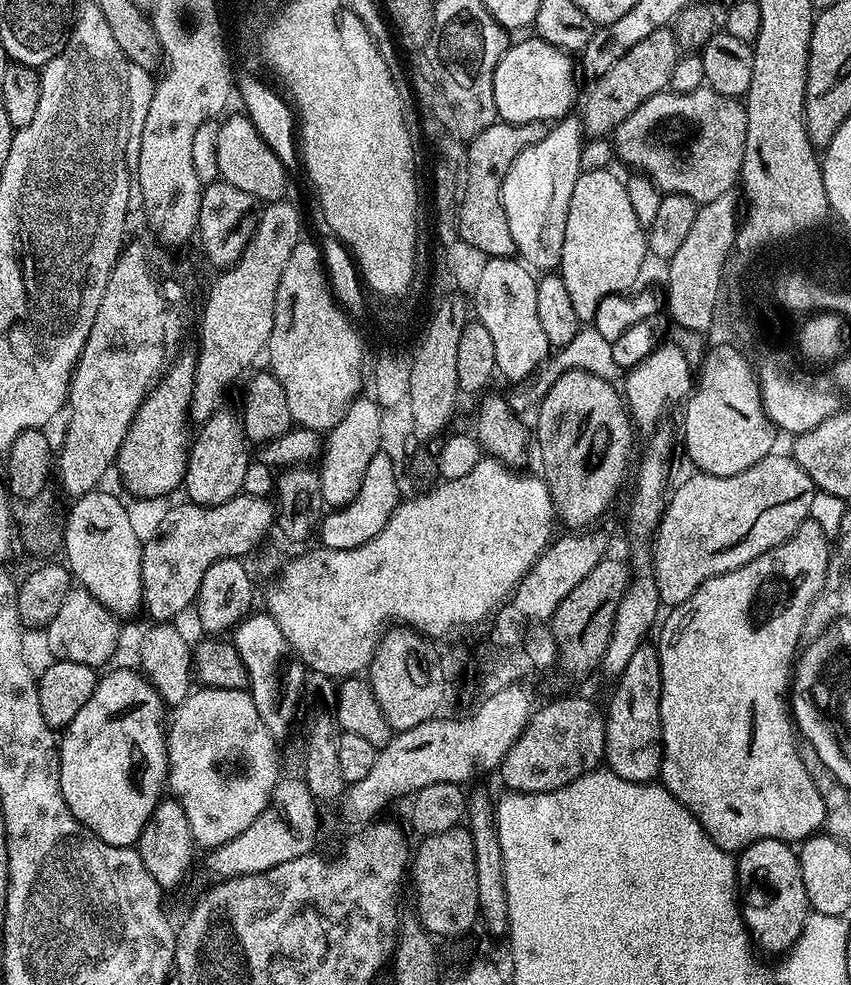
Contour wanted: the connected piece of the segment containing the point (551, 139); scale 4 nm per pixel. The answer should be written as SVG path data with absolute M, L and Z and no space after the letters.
M564 118L553 123L542 142L534 142L534 146L526 146L518 158L506 170L506 178L502 182L502 210L506 210L506 222L510 222L510 235L514 237L514 246L519 259L529 269L556 270L562 258L562 242L566 238L566 214L570 210L570 194L574 194L574 182L580 177L580 146L582 143L582 125L579 119Z

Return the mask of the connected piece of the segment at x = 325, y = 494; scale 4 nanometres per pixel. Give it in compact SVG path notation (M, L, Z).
M357 398L342 414L342 418L333 428L327 429L323 441L323 453L318 460L318 471L322 482L322 498L329 509L345 508L358 490L362 490L362 478L366 478L366 466L381 450L379 430L381 427L381 405L375 399Z

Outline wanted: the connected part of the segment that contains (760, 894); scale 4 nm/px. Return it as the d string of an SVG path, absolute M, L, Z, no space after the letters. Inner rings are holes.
M759 840L748 845L736 860L736 878L739 887L748 891L742 896L742 915L751 937L770 952L785 953L802 934L806 918L810 915L806 886L802 882L800 857L794 851L793 845L782 840Z

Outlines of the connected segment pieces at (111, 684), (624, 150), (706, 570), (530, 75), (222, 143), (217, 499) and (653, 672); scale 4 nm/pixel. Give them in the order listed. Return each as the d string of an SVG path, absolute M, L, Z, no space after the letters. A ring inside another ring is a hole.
M116 668L105 676L103 673L97 679L90 702L86 702L86 706L74 714L74 722L63 729L58 744L62 798L66 798L70 814L82 822L82 826L102 838L102 842L123 848L131 848L139 841L146 822L165 795L168 778L166 705L152 681L139 671L136 672L128 668Z
M707 86L695 88L693 92L673 92L671 90L665 90L654 94L646 102L642 102L642 106L638 106L638 110L634 110L634 114L630 114L630 118L626 118L617 126L614 133L614 152L619 159L621 156L626 163L637 164L636 168L648 176L660 189L661 193L667 194L673 192L674 194L682 194L696 201L697 205L701 205L710 202L714 198L718 198L718 194L726 194L727 192L733 191L734 185L739 181L740 167L742 166L744 147L746 146L747 121L747 107L737 97L723 96L714 91L713 88Z
M776 455L763 456L754 462L754 466L742 470L737 476L715 476L696 470L677 488L675 485L666 501L664 516L654 533L653 548L650 549L652 574L656 578L661 605L665 609L671 610L686 602L686 598L690 598L690 594L694 594L702 582L746 566L746 562L758 558L758 554L785 544L796 533L798 526L809 519L811 512L808 511L818 497L816 485L791 455Z
M539 38L531 39L520 40L517 44L515 41L504 51L494 70L494 106L497 117L505 124L535 120L556 122L567 117L578 100L573 57L563 48L556 48Z
M247 115L232 116L221 123L218 130L218 170L219 179L230 186L238 186L238 190L246 190L258 202L276 202L288 188L288 176L284 164L266 146L266 142L258 134Z
M217 410L206 421L199 425L200 433L195 433L188 450L188 465L182 485L183 491L188 491L187 499L194 504L221 504L230 498L241 495L242 478L246 478L246 466L250 463L249 445L244 438L244 421L232 412Z
M641 643L626 670L615 677L616 689L608 700L604 717L604 760L607 767L630 782L643 784L655 781L660 774L664 743L660 729L660 695L662 678L660 677L660 654L655 643Z

